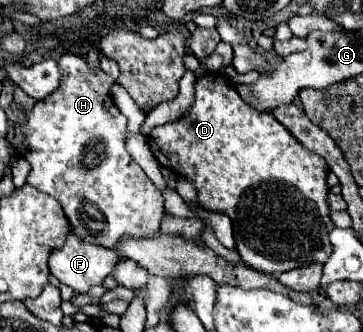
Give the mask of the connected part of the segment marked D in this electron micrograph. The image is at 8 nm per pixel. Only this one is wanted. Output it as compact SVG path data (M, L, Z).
M206 74L196 80L196 100L190 112L176 122L156 126L148 134L148 146L160 166L188 178L196 186L196 198L202 208L230 216L236 250L246 266L254 266L254 270L262 270L266 274L282 274L296 266L326 262L330 254L328 234L334 228L326 200L326 160L302 148L270 112L258 112L242 102L234 84L224 74Z

